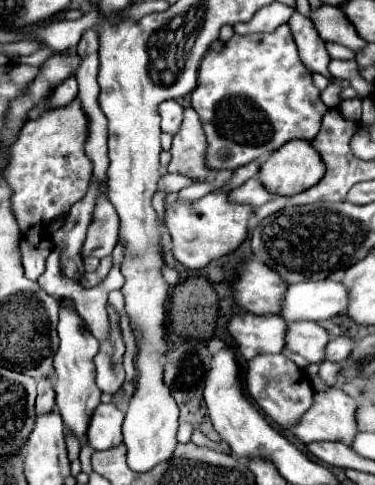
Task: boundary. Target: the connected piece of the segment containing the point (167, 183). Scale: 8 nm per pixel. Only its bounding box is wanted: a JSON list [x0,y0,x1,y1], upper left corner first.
[156,174,194,192]

